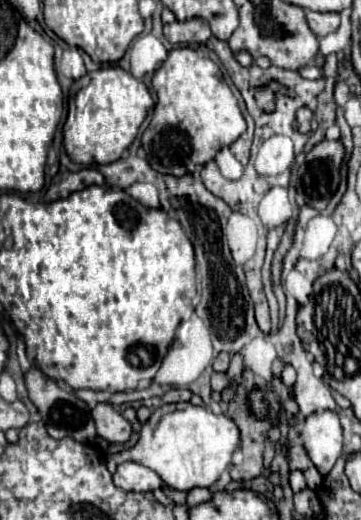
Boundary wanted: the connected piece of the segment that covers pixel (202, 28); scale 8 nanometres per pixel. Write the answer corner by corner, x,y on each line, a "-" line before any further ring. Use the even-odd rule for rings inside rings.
192,18
186,22
164,24
164,36
172,44
194,44
194,42
206,42
212,36
212,32
206,20

